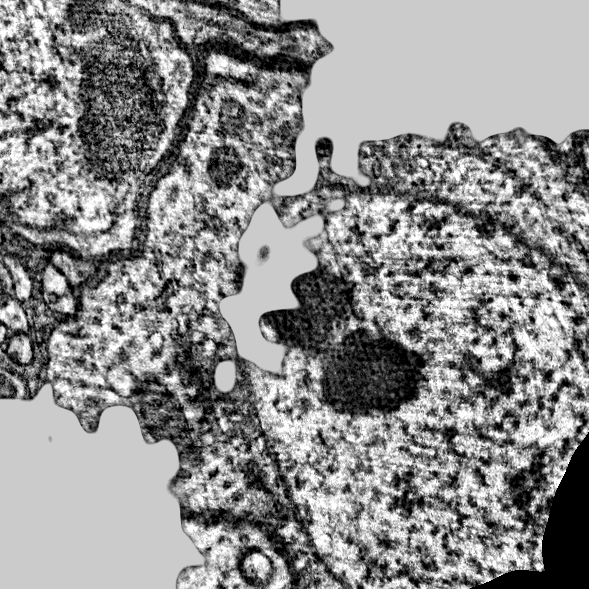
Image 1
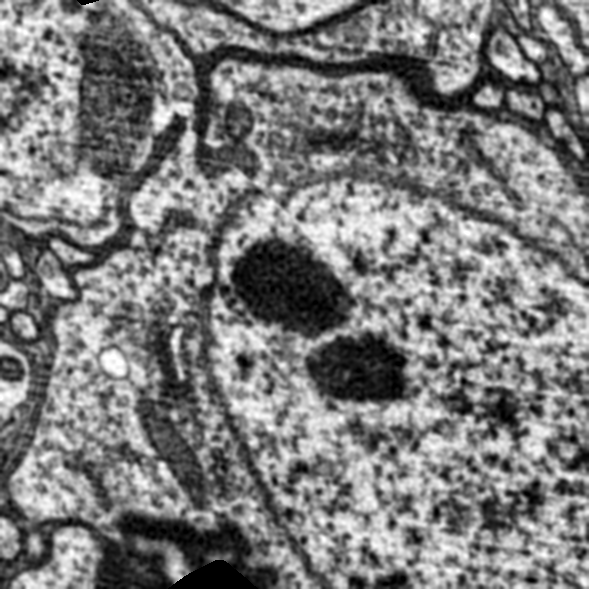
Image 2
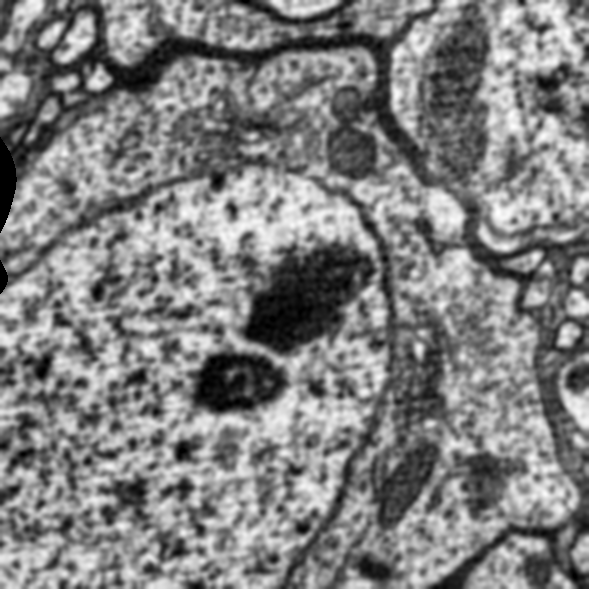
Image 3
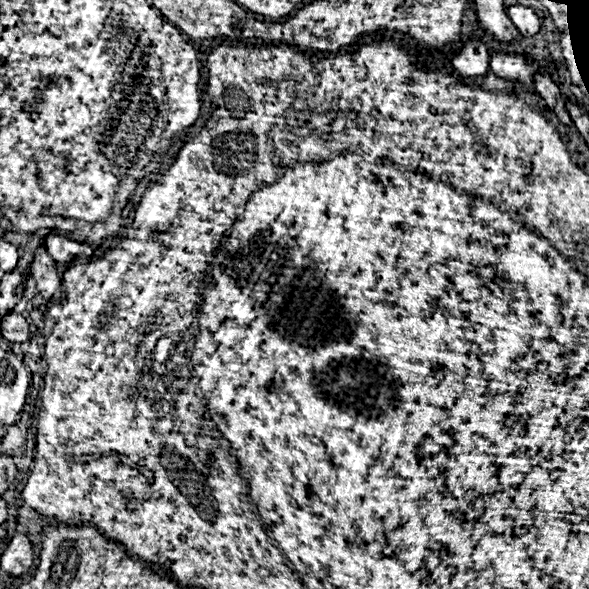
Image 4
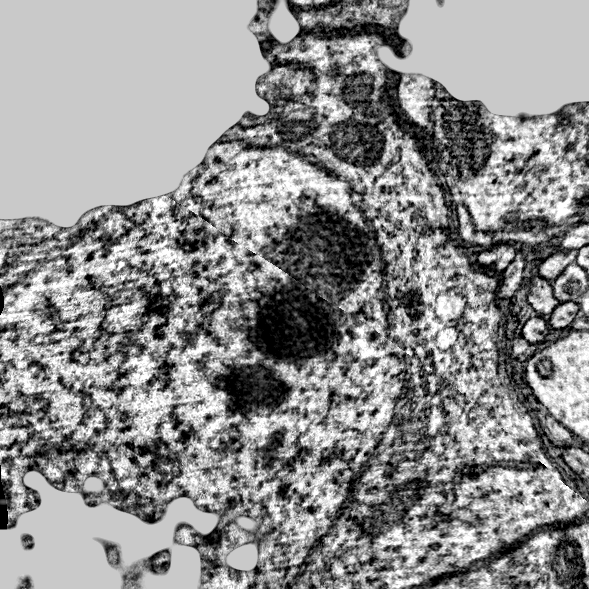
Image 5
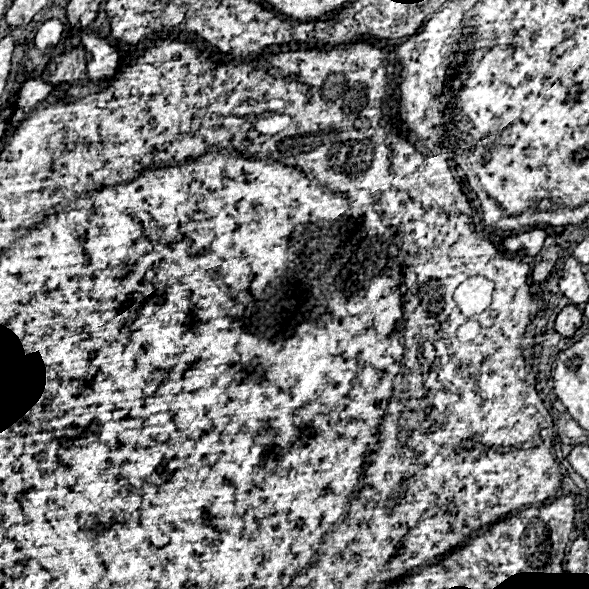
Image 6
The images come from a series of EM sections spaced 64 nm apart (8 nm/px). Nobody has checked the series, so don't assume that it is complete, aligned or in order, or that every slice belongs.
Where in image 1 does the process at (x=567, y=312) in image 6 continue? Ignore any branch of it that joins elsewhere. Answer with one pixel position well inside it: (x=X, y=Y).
(x=19, y=348)

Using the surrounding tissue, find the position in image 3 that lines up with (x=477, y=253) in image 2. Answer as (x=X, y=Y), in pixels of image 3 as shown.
(x=129, y=246)

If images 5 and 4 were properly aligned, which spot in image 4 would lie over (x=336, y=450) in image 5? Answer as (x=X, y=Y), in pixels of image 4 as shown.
(x=254, y=436)

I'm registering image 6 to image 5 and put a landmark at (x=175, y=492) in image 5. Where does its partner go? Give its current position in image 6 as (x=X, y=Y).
(x=171, y=477)

